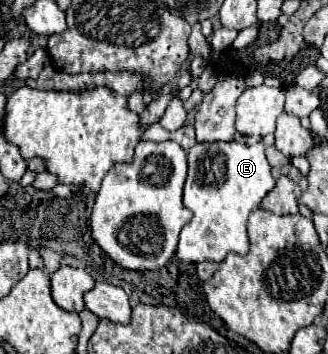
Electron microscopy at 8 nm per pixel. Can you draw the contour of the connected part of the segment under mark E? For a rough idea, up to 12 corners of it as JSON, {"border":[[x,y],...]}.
{"border":[[265,145],[187,153],[183,263],[247,255],[275,187]]}

